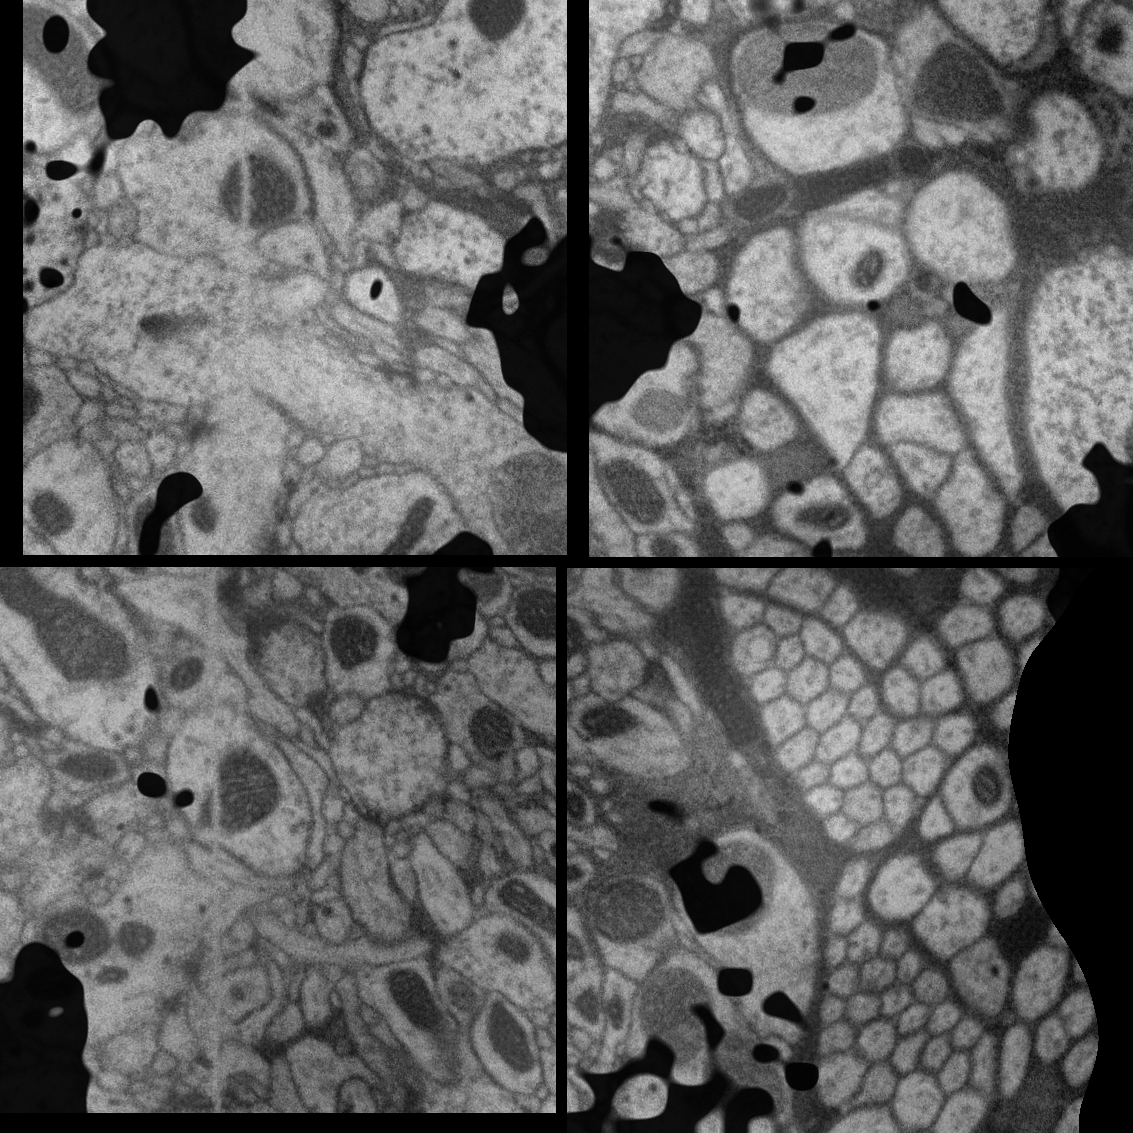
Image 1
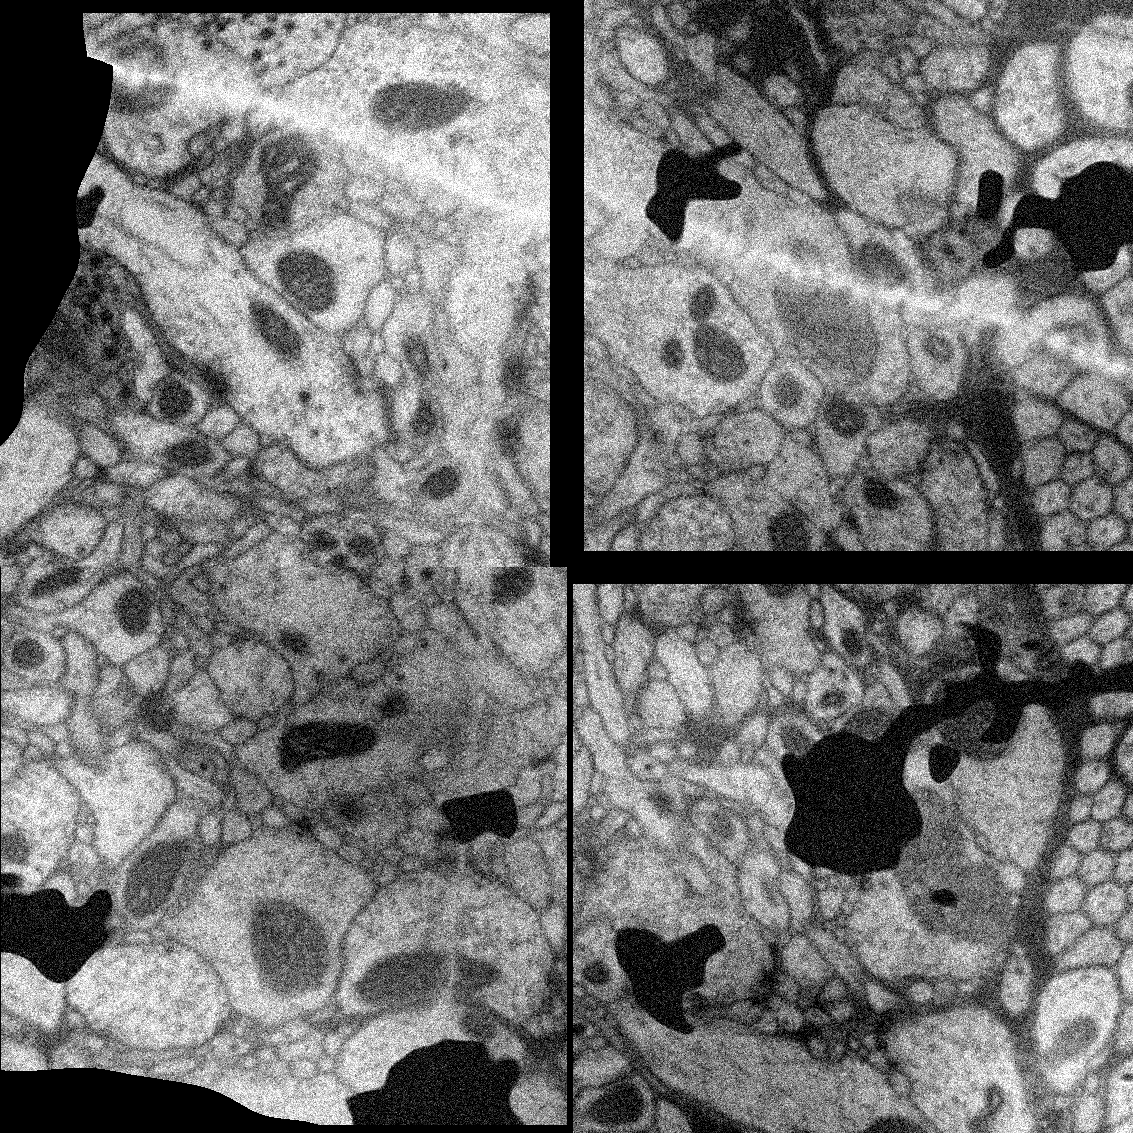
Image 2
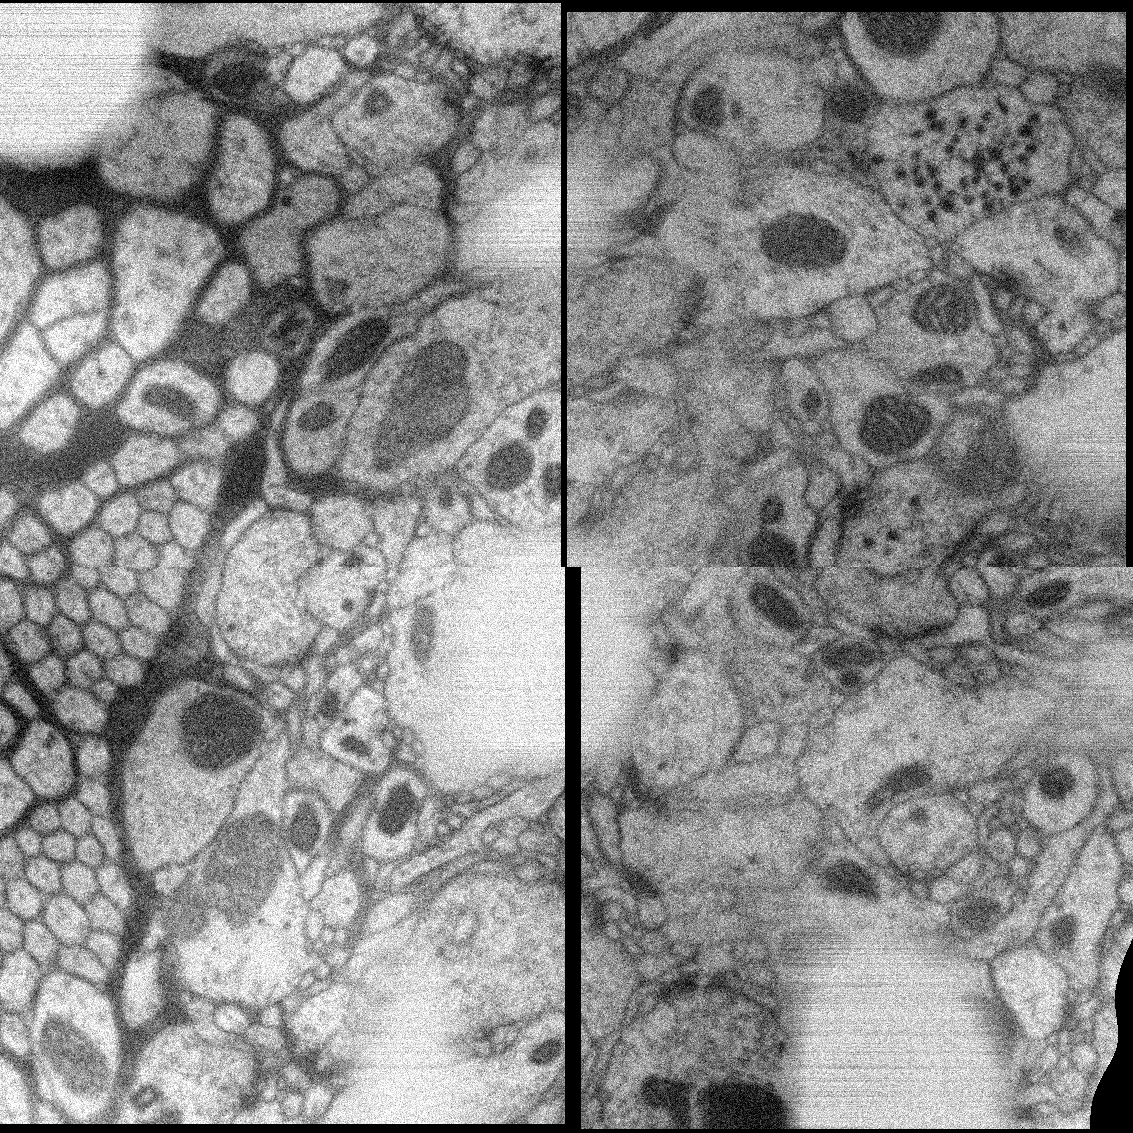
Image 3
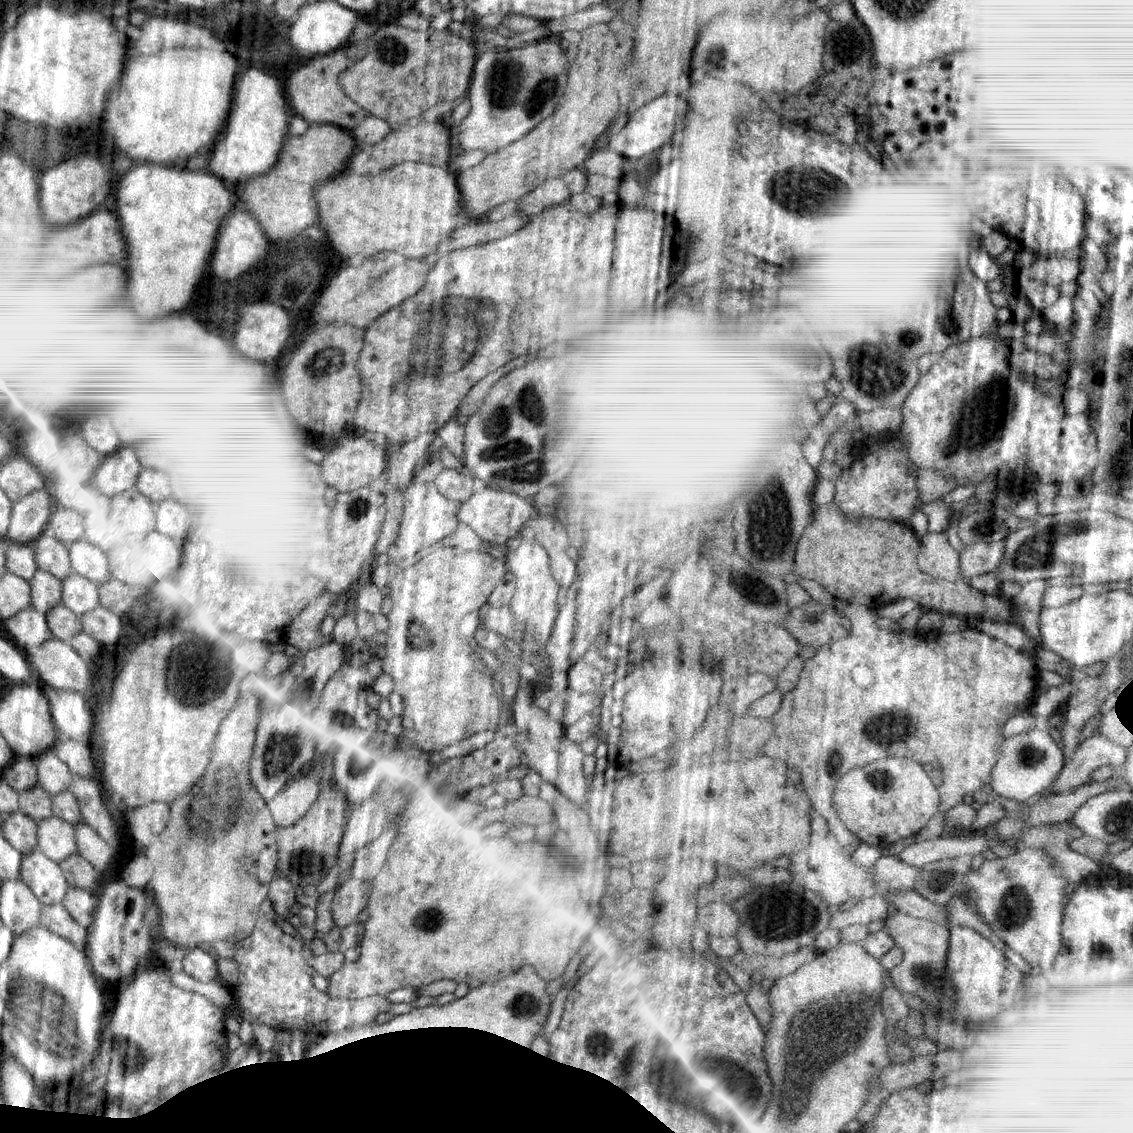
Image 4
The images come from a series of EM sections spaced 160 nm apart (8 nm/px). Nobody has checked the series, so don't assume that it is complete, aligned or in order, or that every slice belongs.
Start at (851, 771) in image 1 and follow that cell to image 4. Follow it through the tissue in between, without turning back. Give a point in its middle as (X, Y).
(76, 594)

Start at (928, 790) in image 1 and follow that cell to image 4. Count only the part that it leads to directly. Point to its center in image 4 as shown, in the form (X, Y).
(9, 594)

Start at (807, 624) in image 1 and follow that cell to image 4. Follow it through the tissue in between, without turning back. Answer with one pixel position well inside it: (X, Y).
(117, 473)

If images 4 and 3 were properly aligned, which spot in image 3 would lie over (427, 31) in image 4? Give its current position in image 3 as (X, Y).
(427, 80)

